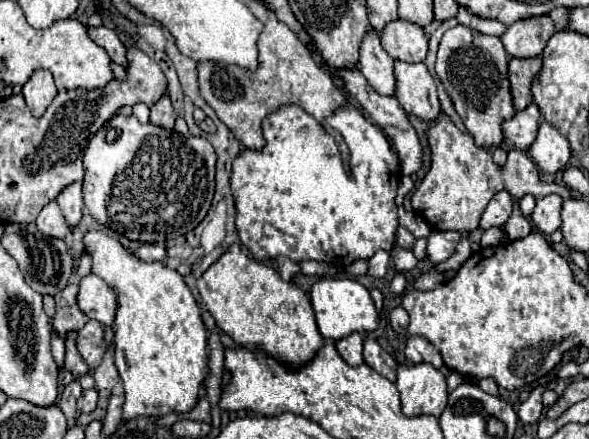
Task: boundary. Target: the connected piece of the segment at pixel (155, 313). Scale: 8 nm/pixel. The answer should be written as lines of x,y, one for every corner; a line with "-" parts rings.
101,230
85,232
85,252
91,256
91,272
103,278
117,294
117,310
113,322
113,346
115,346
115,366
125,386
123,422
139,416
159,418
161,414
183,414
191,410
199,398
201,384
207,378
207,330
201,320
201,310
187,288
185,280
177,270
167,268
163,262
141,262
129,248
125,248
117,238
107,236

